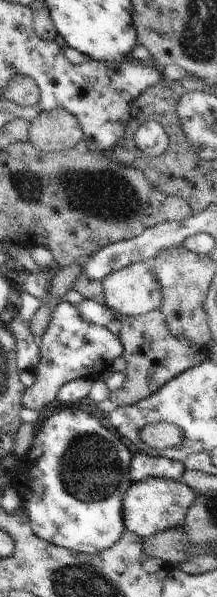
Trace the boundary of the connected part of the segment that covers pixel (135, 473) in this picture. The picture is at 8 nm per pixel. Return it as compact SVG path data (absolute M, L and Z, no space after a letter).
M133 450L129 474L133 482L143 480L148 476L181 481L186 470L185 465L181 461Z

